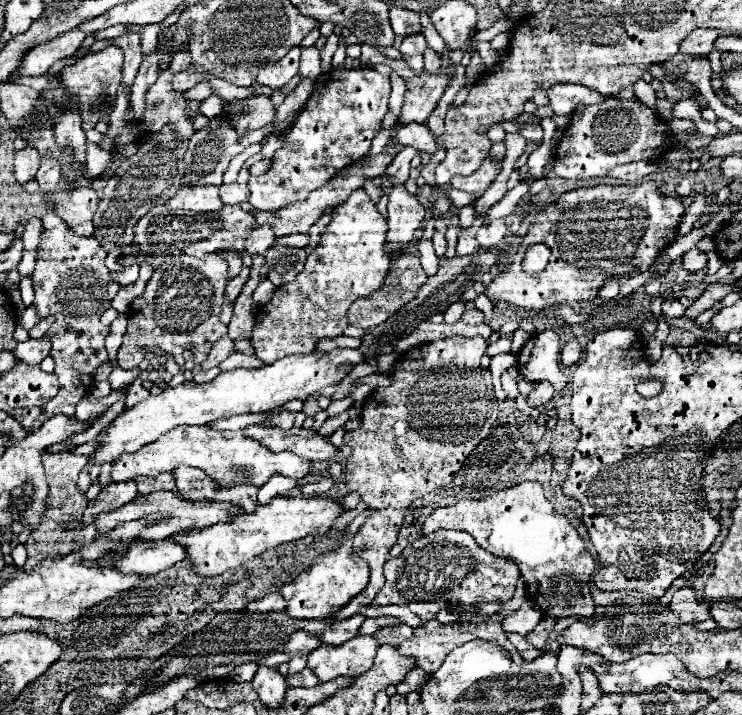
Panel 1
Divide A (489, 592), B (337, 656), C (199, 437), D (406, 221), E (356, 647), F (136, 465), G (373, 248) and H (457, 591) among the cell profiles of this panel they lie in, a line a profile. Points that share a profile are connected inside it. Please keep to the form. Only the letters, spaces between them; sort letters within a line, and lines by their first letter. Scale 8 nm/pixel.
A H
B E
C F
D
G

